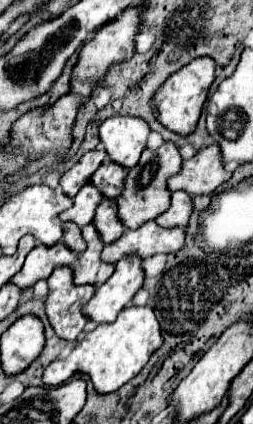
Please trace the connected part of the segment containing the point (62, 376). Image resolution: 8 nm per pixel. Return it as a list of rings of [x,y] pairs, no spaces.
[[[130,306],[124,308],[112,324],[98,324],[86,338],[76,344],[66,360],[54,360],[44,368],[42,384],[44,386],[60,386],[74,374],[86,374],[94,384],[94,390],[100,394],[116,392],[128,380],[132,380],[148,362],[148,358],[162,346],[160,324],[150,306]]]

